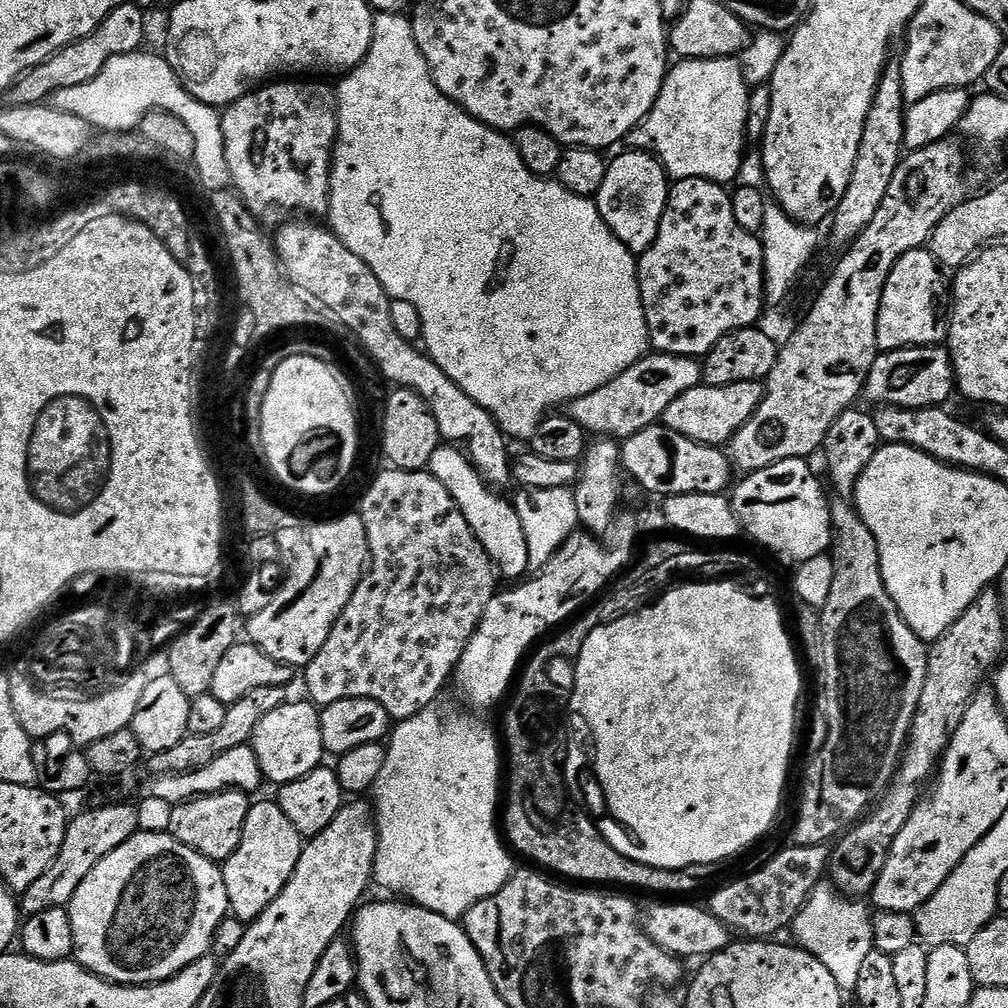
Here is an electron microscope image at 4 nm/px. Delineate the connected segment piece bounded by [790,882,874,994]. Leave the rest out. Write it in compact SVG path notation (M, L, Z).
M821 882L812 892L806 906L790 925L790 932L796 935L795 943L804 951L818 958L830 974L834 974L834 982L845 993L855 993L858 986L858 973L862 971L862 962L866 954L874 949L872 946L872 918L867 903L850 900L840 895L831 883Z

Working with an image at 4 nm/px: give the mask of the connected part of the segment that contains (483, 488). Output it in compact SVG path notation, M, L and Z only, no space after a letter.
M459 447L436 448L428 463L427 471L431 472L434 478L438 478L438 482L442 482L446 490L450 490L450 498L454 498L458 510L462 510L462 518L466 518L478 542L482 542L497 573L503 579L505 576L508 582L519 581L529 571L528 551L526 550L526 530L522 530L522 522L518 518L513 501L503 500L500 497L503 495L497 489L491 488L480 477L478 470Z

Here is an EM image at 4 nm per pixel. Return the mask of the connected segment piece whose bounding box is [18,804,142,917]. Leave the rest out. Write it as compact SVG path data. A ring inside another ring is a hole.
M104 804L101 808L92 808L89 812L80 812L71 817L68 821L66 838L62 838L62 850L58 850L58 858L19 897L20 911L25 917L34 914L42 914L42 910L54 910L55 908L67 908L71 904L78 886L86 882L86 874L106 858L106 854L114 854L122 842L126 842L137 832L141 831L140 812L132 804Z

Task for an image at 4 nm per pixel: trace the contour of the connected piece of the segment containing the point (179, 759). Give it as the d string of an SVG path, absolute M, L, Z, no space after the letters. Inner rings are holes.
M261 686L259 690L246 694L246 698L228 705L228 713L220 729L213 730L210 734L184 736L182 742L178 742L178 746L170 746L170 750L151 753L147 757L146 768L148 764L149 773L169 776L190 770L200 770L202 766L214 762L214 758L220 757L221 754L227 754L229 750L234 750L243 744L251 744L254 730L258 730L258 722L262 722L262 718L266 718L266 714L270 714L270 710L286 703L289 699L288 694L290 694L288 688Z

